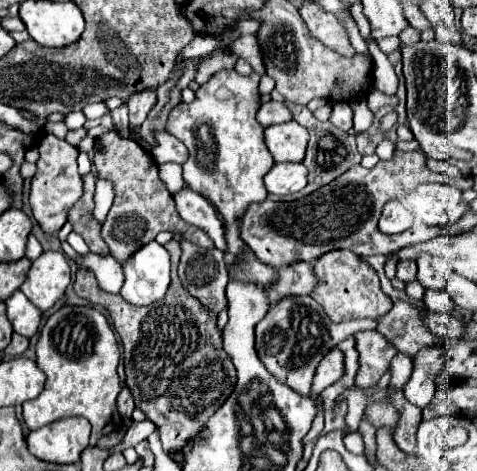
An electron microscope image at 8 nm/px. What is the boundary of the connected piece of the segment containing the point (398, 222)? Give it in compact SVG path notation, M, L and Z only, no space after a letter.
M390 200L382 210L378 226L384 234L400 234L412 226L412 214L398 200Z

